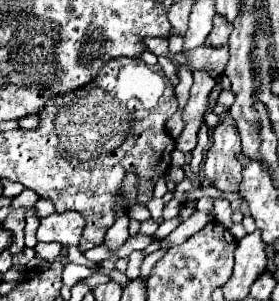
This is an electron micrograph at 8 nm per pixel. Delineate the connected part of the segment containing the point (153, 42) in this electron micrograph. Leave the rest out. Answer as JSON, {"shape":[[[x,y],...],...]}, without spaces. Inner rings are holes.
{"shape":[[[146,39],[146,45],[154,55],[168,57],[168,41],[166,39]]]}

